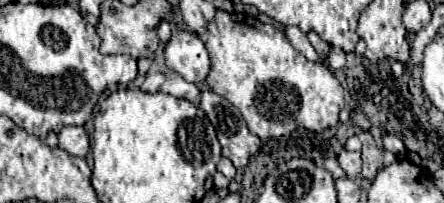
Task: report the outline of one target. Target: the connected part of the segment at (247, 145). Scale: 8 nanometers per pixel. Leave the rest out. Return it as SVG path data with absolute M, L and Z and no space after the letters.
M210 89L202 91L198 107L212 121L222 145L222 155L228 157L236 169L244 169L248 159L260 149L260 139L250 133L240 111Z

